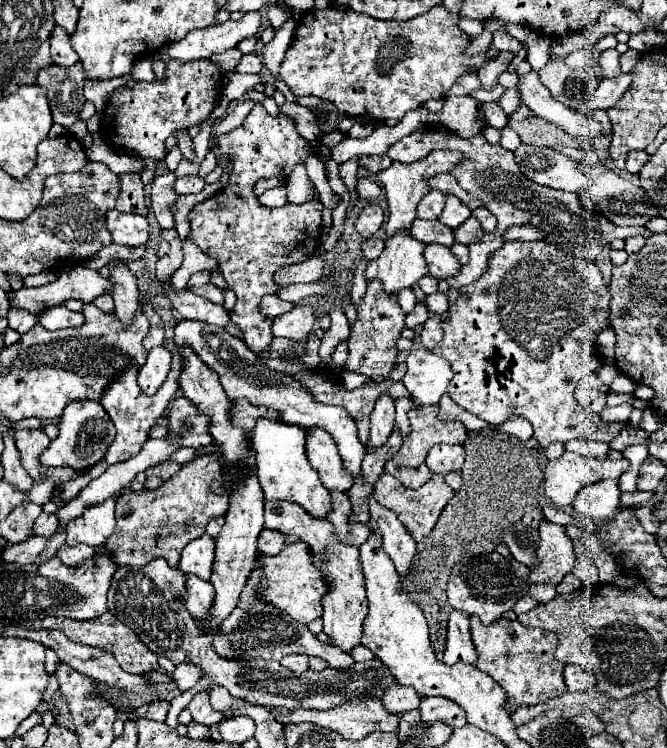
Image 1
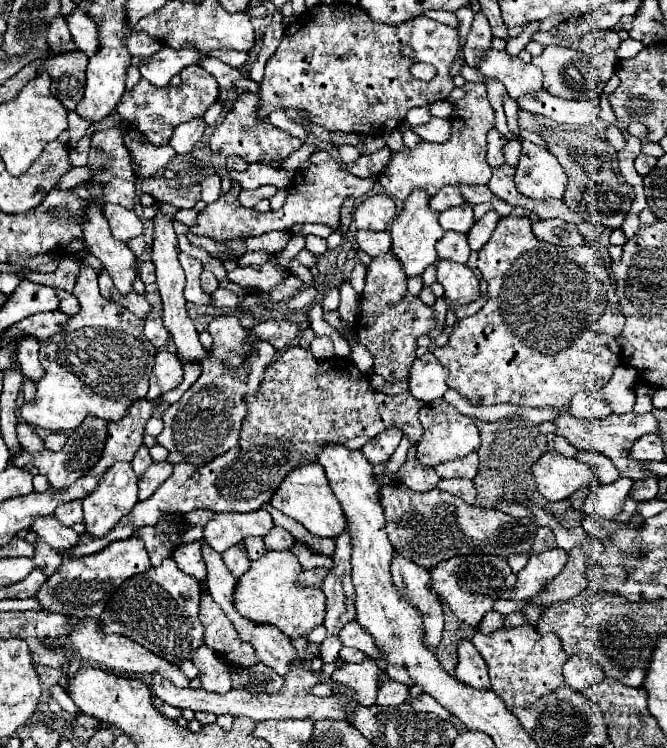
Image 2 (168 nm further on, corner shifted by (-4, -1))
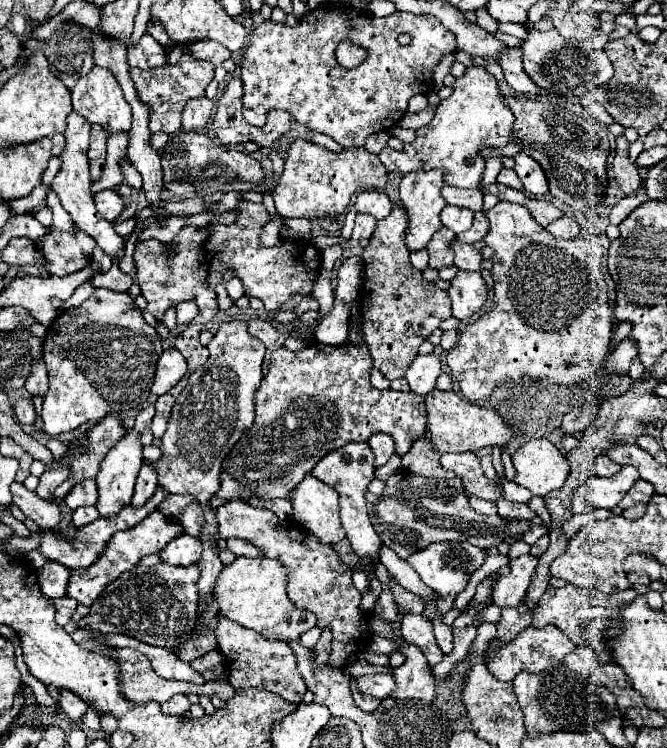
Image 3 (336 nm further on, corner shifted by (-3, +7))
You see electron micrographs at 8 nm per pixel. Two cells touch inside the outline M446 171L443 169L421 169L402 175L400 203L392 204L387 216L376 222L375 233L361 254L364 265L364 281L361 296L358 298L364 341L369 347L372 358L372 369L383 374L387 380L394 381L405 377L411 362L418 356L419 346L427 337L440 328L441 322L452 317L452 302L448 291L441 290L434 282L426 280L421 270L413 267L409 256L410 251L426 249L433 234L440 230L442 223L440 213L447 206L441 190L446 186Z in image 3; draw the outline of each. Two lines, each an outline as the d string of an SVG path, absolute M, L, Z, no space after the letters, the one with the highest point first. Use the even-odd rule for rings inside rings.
M439 168L421 169L402 175L401 184L399 185L400 203L405 211L408 212L408 229L404 233L404 243L406 243L409 251L426 249L433 234L442 227L440 213L442 208L447 206L447 202L441 195L443 186L446 186L445 175L446 171Z
M401 203L392 204L387 216L376 222L375 233L361 254L364 281L358 298L364 341L369 347L372 369L394 381L405 377L411 362L418 356L419 346L440 328L441 322L452 317L448 291L426 280L421 270L413 267L410 251L404 243L408 229L408 212Z

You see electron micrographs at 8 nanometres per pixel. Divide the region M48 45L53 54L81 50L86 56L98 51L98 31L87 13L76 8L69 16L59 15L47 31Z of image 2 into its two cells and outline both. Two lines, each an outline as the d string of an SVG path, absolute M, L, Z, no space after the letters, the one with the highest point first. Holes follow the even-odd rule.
M76 8L72 14L65 17L65 20L76 49L88 57L96 53L99 47L98 31L87 13Z
M59 15L50 23L47 31L48 45L53 54L64 54L76 49L75 42L69 32L68 24L64 16Z

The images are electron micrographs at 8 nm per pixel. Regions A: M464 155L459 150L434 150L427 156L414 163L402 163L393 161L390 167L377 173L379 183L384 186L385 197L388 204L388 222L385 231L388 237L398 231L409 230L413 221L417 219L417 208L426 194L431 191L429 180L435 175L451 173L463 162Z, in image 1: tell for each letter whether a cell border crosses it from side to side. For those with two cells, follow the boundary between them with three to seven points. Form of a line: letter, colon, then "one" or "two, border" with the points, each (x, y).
A: one

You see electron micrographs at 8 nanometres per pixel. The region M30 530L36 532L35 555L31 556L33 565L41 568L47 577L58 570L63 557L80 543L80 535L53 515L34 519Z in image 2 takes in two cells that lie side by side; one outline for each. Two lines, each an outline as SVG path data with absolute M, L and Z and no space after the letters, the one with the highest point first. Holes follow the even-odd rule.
M53 515L34 519L30 530L41 536L53 551L63 556L69 555L69 552L80 543L80 535L78 536L73 528L62 525Z
M36 535L35 542L35 555L31 556L34 567L37 566L45 572L49 577L53 572L58 570L59 566L63 564L63 555L59 552L53 551L48 543L45 543L41 536Z

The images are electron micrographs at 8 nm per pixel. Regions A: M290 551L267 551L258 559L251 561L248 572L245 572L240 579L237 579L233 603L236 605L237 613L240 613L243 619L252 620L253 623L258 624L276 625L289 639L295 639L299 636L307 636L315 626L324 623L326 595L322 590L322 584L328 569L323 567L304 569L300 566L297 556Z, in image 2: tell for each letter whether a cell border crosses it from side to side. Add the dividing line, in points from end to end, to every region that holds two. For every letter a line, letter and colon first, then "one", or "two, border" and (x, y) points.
A: two, border (304, 569), (296, 581), (305, 586), (321, 587)

